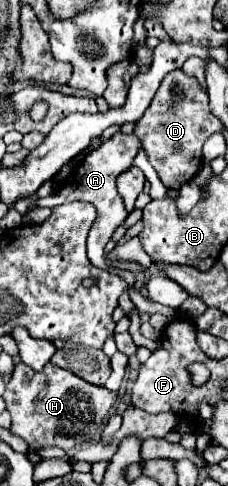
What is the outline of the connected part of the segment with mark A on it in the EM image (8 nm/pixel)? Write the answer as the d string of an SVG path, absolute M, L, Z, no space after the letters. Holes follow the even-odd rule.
M116 132L110 140L102 142L102 146L100 146L98 150L90 152L88 156L84 156L84 160L76 166L76 170L74 170L74 178L70 180L70 184L66 184L66 186L60 190L60 196L56 196L56 192L54 192L54 194L50 194L48 198L42 198L42 200L32 202L30 208L36 208L36 206L38 206L38 208L44 208L44 206L46 206L46 208L54 208L54 206L58 206L58 204L66 204L66 202L74 202L74 200L82 200L82 202L90 202L90 204L94 204L97 217L87 238L87 256L90 256L90 262L92 262L96 268L118 275L126 281L131 289L128 292L129 297L139 312L146 312L149 315L159 312L172 322L172 320L176 320L176 318L180 317L177 310L173 310L160 303L144 298L141 294L135 291L135 274L130 271L115 271L115 269L106 262L106 258L104 258L104 246L106 246L106 242L112 238L114 230L126 220L124 202L122 202L122 198L120 198L118 190L116 190L116 178L118 178L118 174L126 172L126 168L132 166L134 158L136 158L136 154L138 154L140 150L142 150L142 142L138 140L138 136ZM60 198L62 198L62 200L60 200Z

